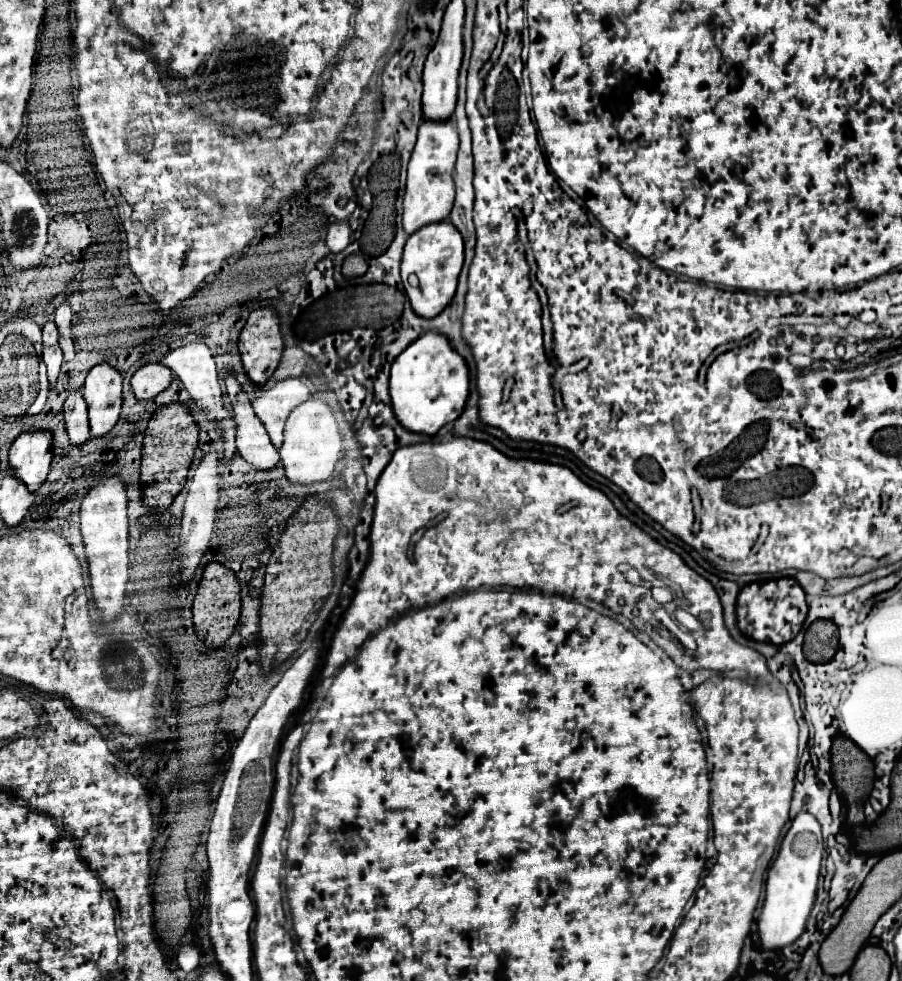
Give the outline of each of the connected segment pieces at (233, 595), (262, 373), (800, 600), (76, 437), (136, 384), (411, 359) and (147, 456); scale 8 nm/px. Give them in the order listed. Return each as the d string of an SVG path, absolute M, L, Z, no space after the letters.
M209 562L203 570L203 578L199 580L197 596L193 600L193 624L197 630L197 636L205 642L205 646L219 648L225 644L225 640L233 634L233 628L239 620L241 610L241 588L237 582L237 576L233 570L229 570L221 562Z
M271 306L253 310L239 336L239 352L251 382L265 384L279 366L283 350L285 342L277 312Z
M775 578L767 580L763 584L747 584L741 588L737 596L737 624L739 630L759 642L769 644L785 644L795 638L795 634L801 630L801 624L807 616L807 604L805 604L805 592L797 584L795 578Z
M77 388L73 390L63 406L63 416L65 416L65 426L69 432L69 440L73 444L81 444L89 440L91 430L89 430L89 416L87 416L87 404L83 398L83 390Z
M145 364L141 366L133 378L133 394L137 400L153 400L159 392L163 392L171 384L171 370L163 364Z
M425 332L391 364L391 404L397 420L413 432L437 434L441 426L461 416L469 398L469 368L441 332Z
M173 402L153 412L149 426L145 430L143 462L141 462L141 482L143 482L141 490L149 510L167 508L173 502L173 498L181 492L197 448L197 434L199 428L193 422L193 414L187 404Z

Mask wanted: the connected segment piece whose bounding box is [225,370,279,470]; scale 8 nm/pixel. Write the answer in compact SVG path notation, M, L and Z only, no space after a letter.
M229 370L225 376L225 388L233 404L233 418L237 424L237 452L257 470L269 470L277 466L279 452L271 444L261 420L255 416L249 394L241 388L233 370Z

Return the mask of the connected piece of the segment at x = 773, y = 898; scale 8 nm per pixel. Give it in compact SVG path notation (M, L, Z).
M805 810L799 812L793 818L793 824L785 834L779 854L773 860L767 874L765 904L757 920L761 946L765 950L779 950L787 944L793 944L803 934L805 922L809 918L817 894L817 876L819 876L823 852L825 852L825 844L821 838L821 824L813 814Z

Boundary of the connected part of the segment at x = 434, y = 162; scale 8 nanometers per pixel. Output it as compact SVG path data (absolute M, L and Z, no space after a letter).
M453 118L421 122L417 144L413 148L407 168L407 186L403 196L403 228L407 234L413 234L417 228L425 224L447 220L455 200L453 170L457 150L459 150L459 132Z

